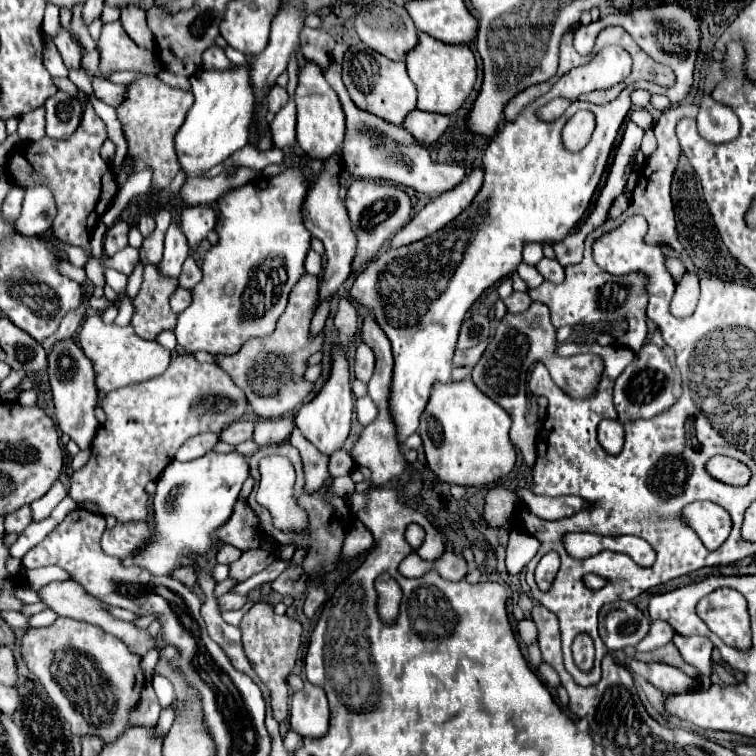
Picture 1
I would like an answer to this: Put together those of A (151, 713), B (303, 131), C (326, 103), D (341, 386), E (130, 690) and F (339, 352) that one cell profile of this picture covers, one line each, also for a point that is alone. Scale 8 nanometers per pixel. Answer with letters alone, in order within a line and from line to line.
A
B C
D F
E

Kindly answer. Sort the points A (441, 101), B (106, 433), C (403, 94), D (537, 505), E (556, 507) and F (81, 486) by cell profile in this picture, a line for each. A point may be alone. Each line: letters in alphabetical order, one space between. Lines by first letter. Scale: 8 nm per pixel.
A
B F
C
D E

